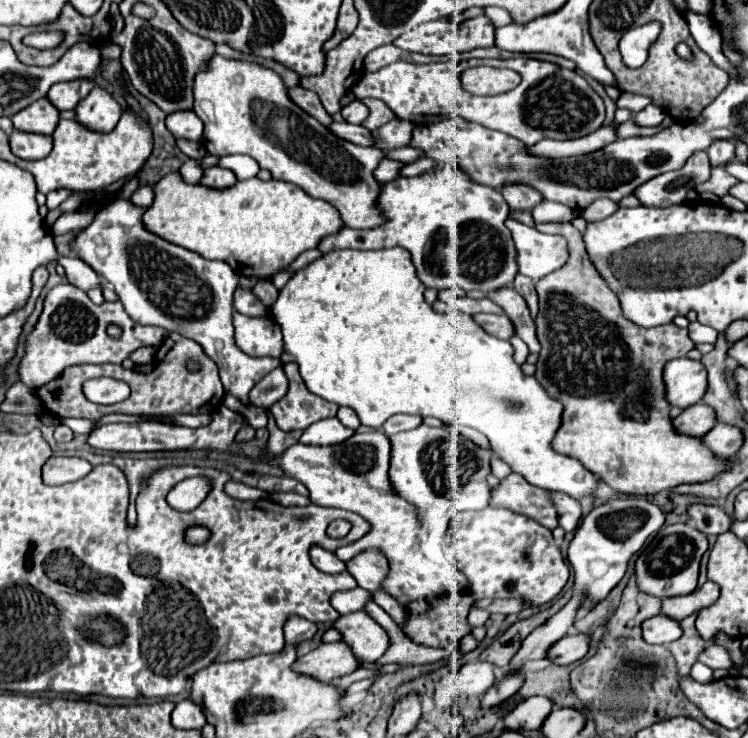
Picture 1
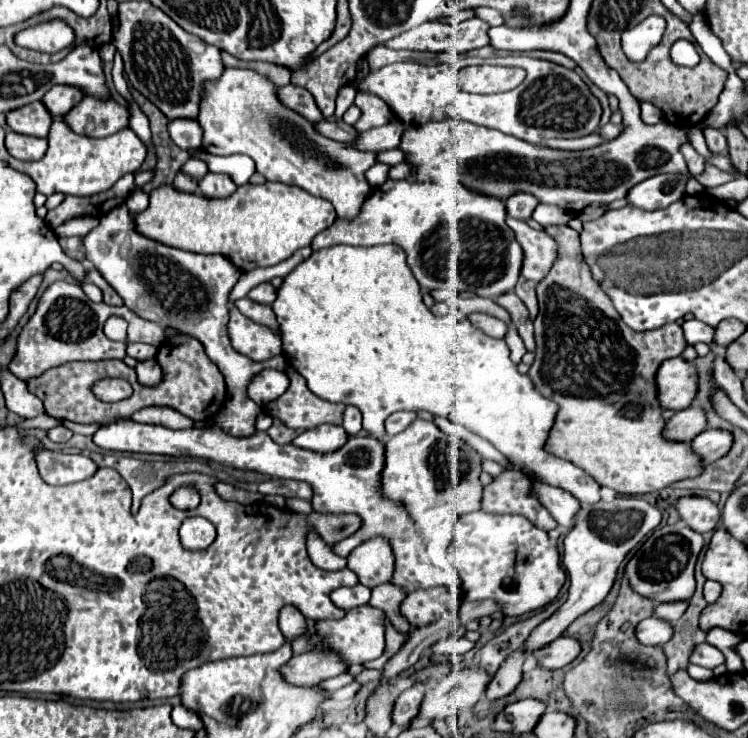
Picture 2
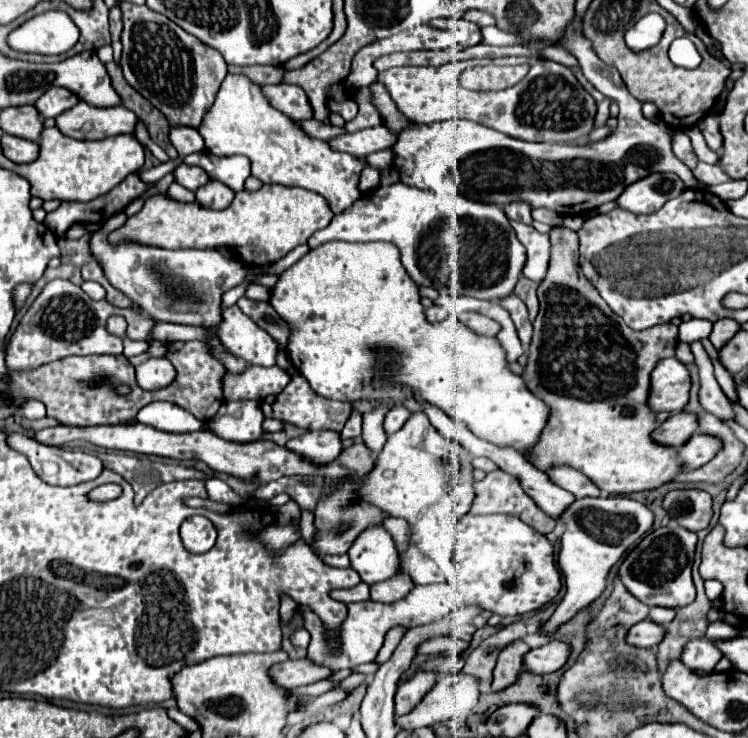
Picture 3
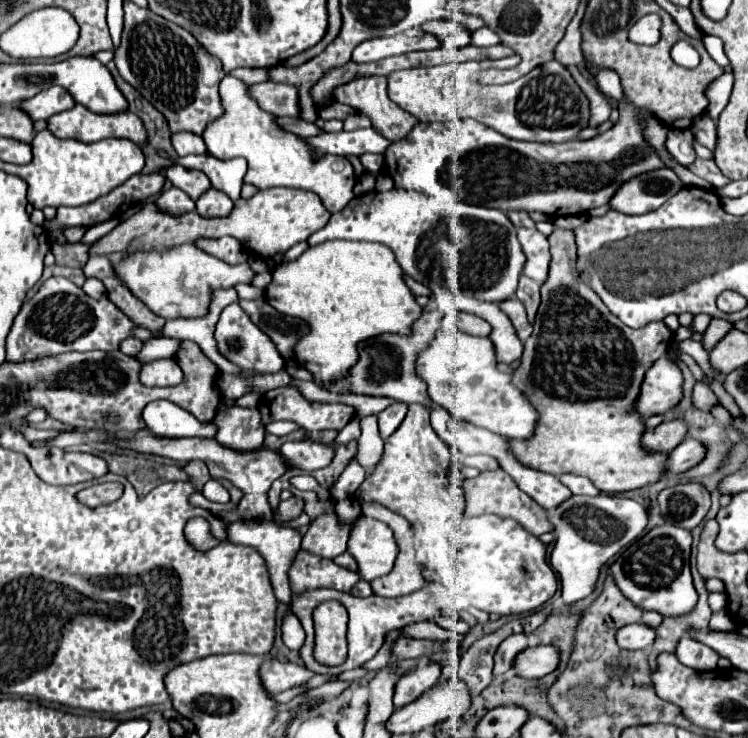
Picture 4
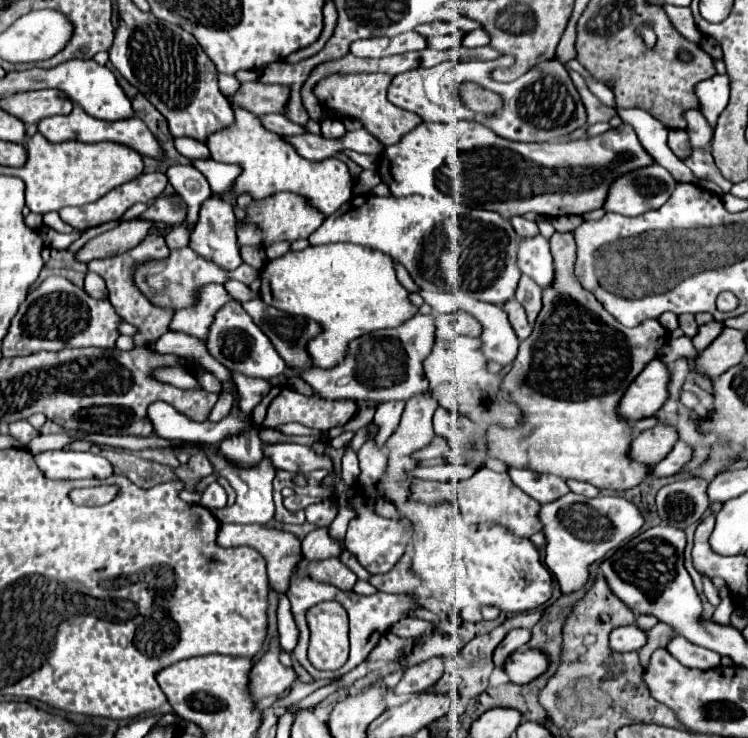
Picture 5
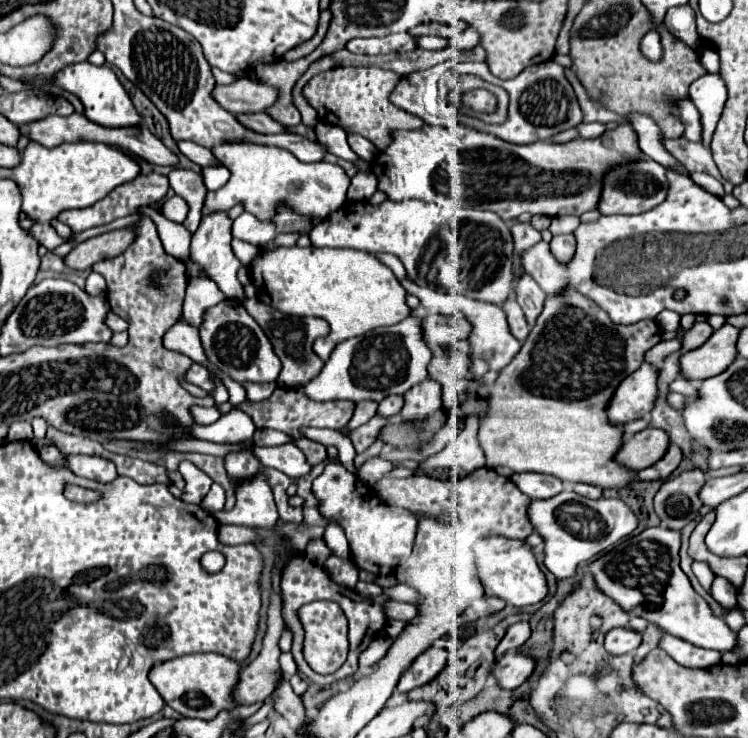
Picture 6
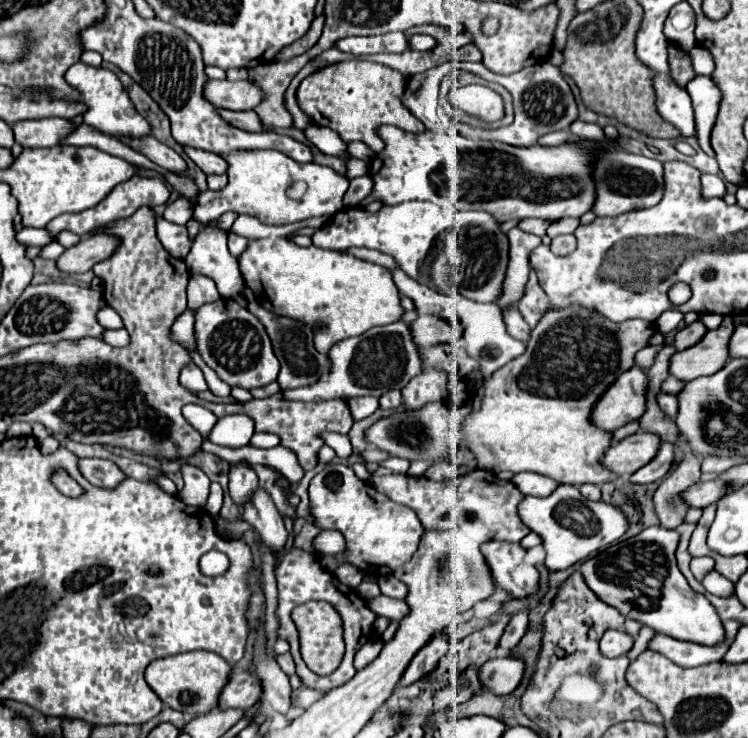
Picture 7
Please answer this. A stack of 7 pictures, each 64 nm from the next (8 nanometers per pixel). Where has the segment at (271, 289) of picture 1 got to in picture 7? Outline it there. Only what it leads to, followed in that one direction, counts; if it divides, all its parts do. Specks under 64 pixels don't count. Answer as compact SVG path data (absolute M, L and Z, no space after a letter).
M204 224L192 242L192 250L186 256L190 274L204 274L218 286L222 298L240 296L244 290L244 278L240 274L238 258L234 258L226 246L228 232L212 224Z

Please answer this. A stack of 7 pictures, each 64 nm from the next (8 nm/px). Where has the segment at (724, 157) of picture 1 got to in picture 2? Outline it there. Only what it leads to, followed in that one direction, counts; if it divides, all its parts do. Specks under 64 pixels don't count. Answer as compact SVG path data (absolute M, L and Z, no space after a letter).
M706 128L706 130L704 130L704 136L706 136L706 144L708 144L708 150L710 150L710 152L714 152L714 154L724 154L724 152L728 152L726 136L724 136L720 130Z

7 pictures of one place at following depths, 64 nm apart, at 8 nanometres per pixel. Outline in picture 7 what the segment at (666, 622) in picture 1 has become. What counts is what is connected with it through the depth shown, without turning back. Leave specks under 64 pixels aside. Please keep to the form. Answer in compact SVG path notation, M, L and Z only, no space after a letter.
M608 630L600 640L600 652L606 658L618 658L622 654L628 654L632 646L634 646L634 638L624 630Z

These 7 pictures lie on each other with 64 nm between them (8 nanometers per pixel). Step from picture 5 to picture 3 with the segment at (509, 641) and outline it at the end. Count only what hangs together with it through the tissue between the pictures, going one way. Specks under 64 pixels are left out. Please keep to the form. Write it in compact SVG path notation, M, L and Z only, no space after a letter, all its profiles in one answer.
M518 640L518 642L512 642L510 646L506 646L500 652L498 664L494 668L494 682L492 682L490 692L502 692L504 688L508 688L508 684L514 684L516 682L516 678L522 672L524 654L528 650L530 648L522 640Z

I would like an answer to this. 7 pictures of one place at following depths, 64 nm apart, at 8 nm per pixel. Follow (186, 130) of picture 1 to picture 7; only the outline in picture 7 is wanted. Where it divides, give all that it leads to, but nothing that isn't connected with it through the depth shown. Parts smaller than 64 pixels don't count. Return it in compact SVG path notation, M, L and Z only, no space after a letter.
M184 146L184 152L198 168L202 168L204 174L224 174L228 170L228 164L218 154L204 152L198 148L188 148L188 146Z

